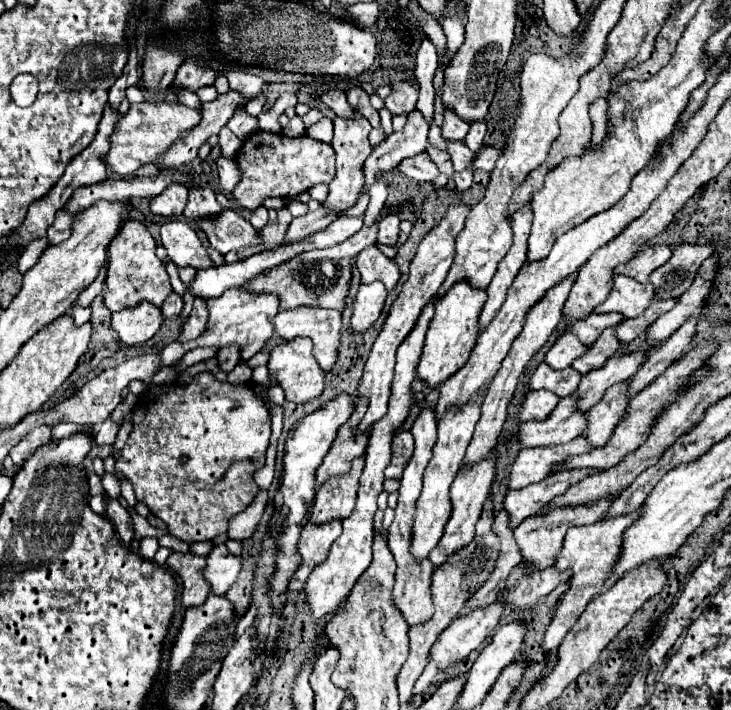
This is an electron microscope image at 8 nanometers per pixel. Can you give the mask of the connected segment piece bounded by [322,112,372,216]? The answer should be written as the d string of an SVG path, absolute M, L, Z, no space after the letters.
M356 112L356 120L334 120L334 140L332 140L332 148L336 150L336 176L332 180L332 184L328 186L328 198L322 202L324 208L328 208L330 212L334 212L336 216L346 214L348 208L352 208L358 202L358 196L364 190L364 160L368 158L368 154L372 152L372 146L368 142L368 134L370 134L372 126L370 122L360 116Z

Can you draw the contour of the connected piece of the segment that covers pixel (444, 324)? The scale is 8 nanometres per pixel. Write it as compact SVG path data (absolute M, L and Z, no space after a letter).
M456 284L446 296L436 300L436 316L428 330L428 340L418 364L420 380L430 388L440 388L452 374L456 374L466 362L478 340L478 316L482 312L486 292L476 292L468 284Z

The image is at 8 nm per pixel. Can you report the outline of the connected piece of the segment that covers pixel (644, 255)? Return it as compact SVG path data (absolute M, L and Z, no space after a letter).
M646 246L640 252L640 256L636 256L636 260L620 264L620 268L616 268L616 274L630 276L638 282L648 282L650 274L664 262L668 262L670 256L672 256L670 246Z

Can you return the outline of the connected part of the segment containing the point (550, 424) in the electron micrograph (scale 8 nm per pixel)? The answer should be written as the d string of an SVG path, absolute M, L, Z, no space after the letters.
M578 394L562 398L556 410L542 422L520 424L520 444L526 448L552 446L584 434L586 412L578 408Z

